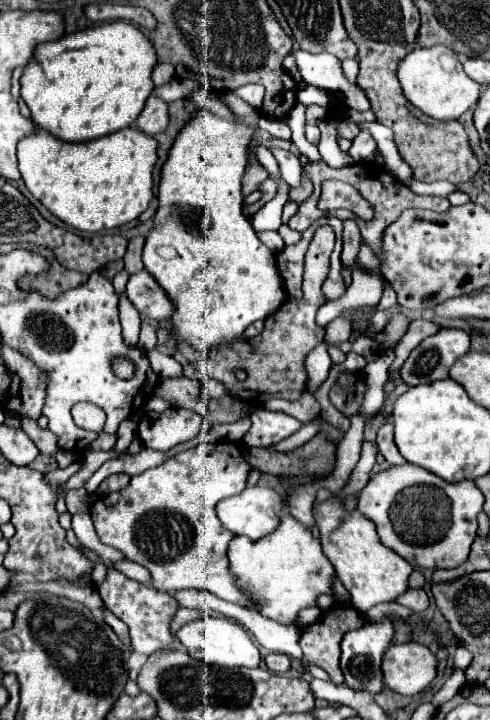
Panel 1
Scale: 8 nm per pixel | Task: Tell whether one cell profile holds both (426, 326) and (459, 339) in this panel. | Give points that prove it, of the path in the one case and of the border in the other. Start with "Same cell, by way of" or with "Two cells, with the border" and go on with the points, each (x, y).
Two cells, with the border (400, 369), (404, 361), (410, 356), (412, 349), (417, 347), (424, 339), (438, 333), (441, 328)

